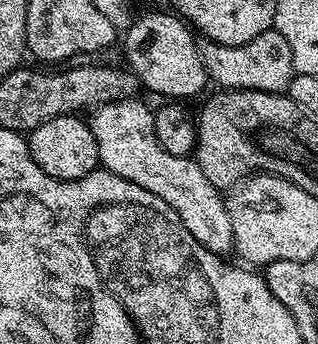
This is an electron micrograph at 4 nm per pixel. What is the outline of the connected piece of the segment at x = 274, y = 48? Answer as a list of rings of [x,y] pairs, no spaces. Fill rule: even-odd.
[[[275,28],[264,31],[264,35],[256,35],[252,43],[237,47],[202,39],[198,41],[198,53],[209,80],[213,84],[215,81],[222,89],[259,89],[269,93],[286,93],[295,74],[292,47],[288,47],[288,39],[284,39],[284,35],[280,35]]]

